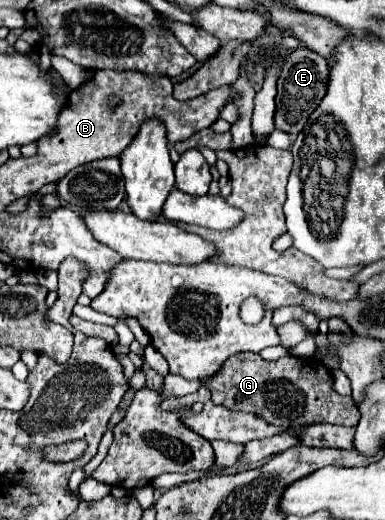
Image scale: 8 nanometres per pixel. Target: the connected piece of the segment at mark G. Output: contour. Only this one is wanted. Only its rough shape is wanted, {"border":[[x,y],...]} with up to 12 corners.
{"border":[[238,352],[212,400],[282,428],[356,426],[318,358]]}

